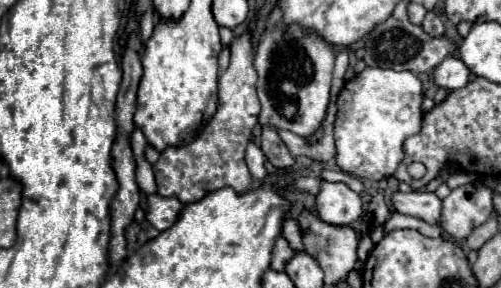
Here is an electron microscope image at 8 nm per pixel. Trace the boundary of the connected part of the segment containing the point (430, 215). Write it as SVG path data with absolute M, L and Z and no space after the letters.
M395 193L393 205L399 213L423 219L427 223L441 221L441 199L435 193Z

